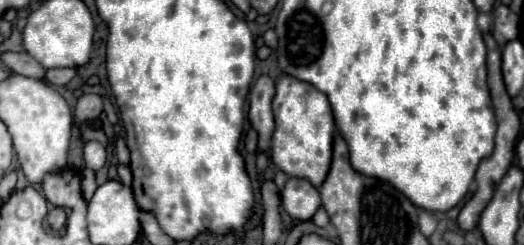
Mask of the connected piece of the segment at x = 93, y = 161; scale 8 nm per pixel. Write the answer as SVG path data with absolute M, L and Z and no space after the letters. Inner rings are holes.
M86 142L84 144L84 162L86 162L86 168L90 170L100 170L106 162L106 150L102 148L100 142Z

